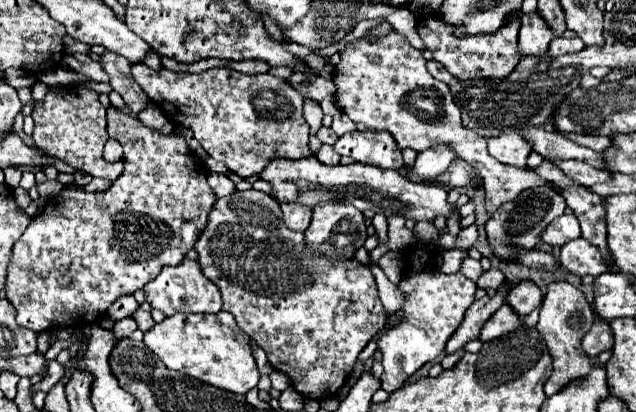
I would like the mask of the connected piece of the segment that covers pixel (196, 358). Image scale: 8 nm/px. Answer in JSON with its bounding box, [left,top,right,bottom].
[143,311,259,395]

